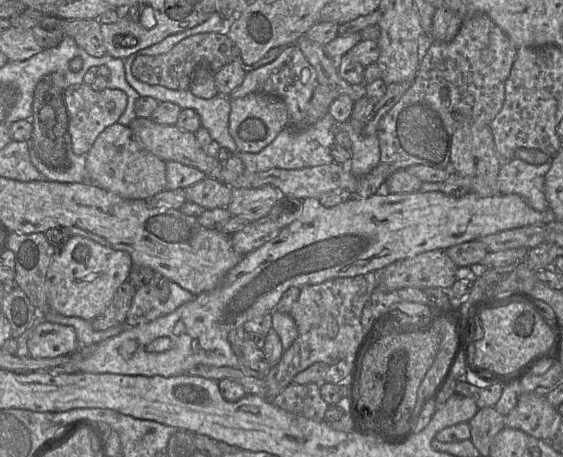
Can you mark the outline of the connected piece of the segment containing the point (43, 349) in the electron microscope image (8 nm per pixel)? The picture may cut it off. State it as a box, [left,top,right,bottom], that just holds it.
[27,321,79,359]

